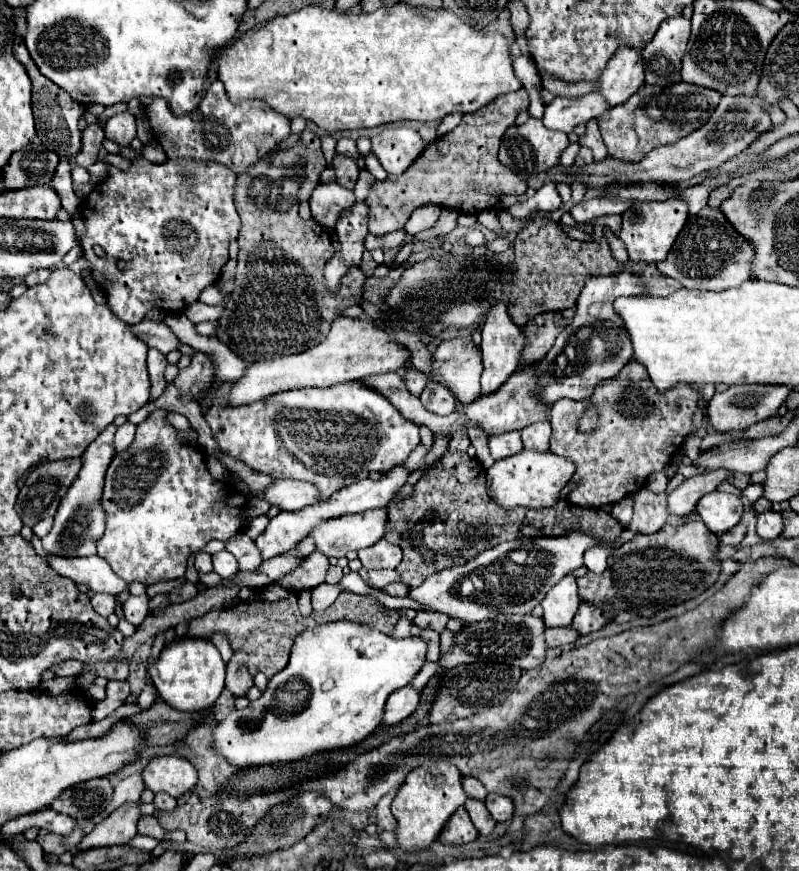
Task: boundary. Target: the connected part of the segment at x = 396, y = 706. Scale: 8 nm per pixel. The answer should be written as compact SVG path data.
M404 686L400 690L396 690L394 694L390 694L386 706L384 706L384 714L382 714L382 724L384 726L394 726L398 722L402 722L404 718L408 718L416 706L420 702L420 692L416 692L410 686Z

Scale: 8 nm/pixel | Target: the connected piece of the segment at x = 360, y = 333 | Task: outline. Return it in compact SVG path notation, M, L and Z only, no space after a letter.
M336 318L330 326L328 336L320 344L298 354L276 356L272 360L258 360L248 364L242 378L236 380L230 390L228 406L252 404L284 390L306 388L306 386L328 388L334 384L366 378L370 374L397 371L406 362L408 362L408 350L404 346L398 346L392 338L386 338L386 334L378 330L378 326L354 318Z

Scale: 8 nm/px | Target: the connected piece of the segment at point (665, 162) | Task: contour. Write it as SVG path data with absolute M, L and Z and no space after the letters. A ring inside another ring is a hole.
M722 96L720 104L716 106L714 114L710 116L710 120L704 126L700 126L698 130L680 138L674 144L654 148L640 162L618 162L616 158L608 156L604 162L592 162L584 168L554 166L552 170L548 170L548 178L552 182L566 182L566 176L568 176L568 180L572 180L572 174L578 172L580 176L588 178L588 188L606 186L612 180L630 180L630 182L682 182L682 180L690 180L704 170L722 166L726 160L738 156L742 150L746 150L752 144L752 140L756 138L756 132L750 132L750 128L756 126L758 132L770 128L770 124L772 124L770 116L762 110L760 104L762 104L760 98L756 100L756 98Z

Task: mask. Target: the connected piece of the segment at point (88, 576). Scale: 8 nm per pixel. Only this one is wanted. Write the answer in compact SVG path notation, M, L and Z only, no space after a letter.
M98 556L88 558L50 558L50 566L60 574L76 584L84 584L90 592L102 592L110 596L120 596L128 592L128 584L118 578L106 560Z

